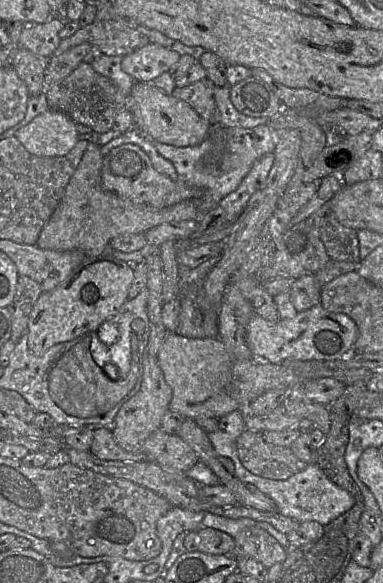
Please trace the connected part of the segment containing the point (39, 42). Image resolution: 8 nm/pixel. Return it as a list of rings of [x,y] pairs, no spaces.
[[[51,18],[45,23],[24,23],[20,35],[20,48],[27,49],[42,59],[49,59],[59,46],[60,31],[65,19]]]

